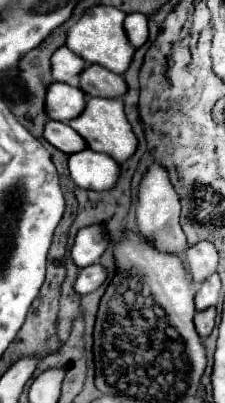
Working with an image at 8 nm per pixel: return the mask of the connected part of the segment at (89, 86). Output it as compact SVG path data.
M88 65L80 75L80 89L88 97L122 97L126 93L126 81L100 65Z

